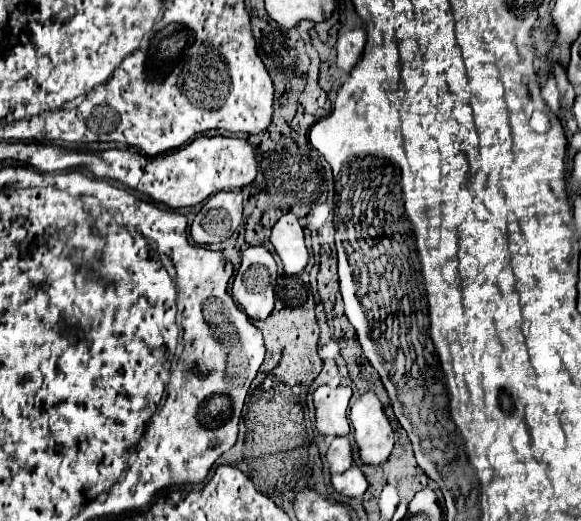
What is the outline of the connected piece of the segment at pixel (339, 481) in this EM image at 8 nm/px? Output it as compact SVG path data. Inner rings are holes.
M355 466L355 468L349 468L349 470L343 472L343 474L331 476L331 486L333 486L335 492L339 492L341 496L361 498L363 492L367 490L367 480L365 480L365 476L361 474L361 470Z

